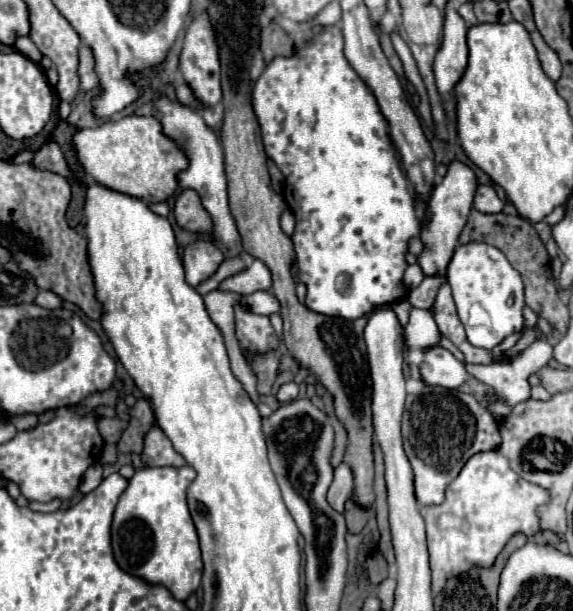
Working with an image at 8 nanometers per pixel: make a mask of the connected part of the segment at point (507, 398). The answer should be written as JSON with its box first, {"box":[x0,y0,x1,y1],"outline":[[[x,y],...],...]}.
{"box":[465,345,551,421],"outline":[[[529,345],[521,355],[517,355],[515,359],[507,361],[507,363],[491,363],[491,365],[467,365],[465,363],[465,369],[471,377],[475,377],[477,381],[493,387],[497,393],[499,393],[499,401],[497,403],[491,403],[489,409],[493,413],[493,417],[499,421],[503,419],[517,403],[523,403],[523,401],[529,401],[531,399],[531,385],[529,385],[529,375],[537,373],[543,365],[547,365],[551,359],[551,347],[535,347]]]}

